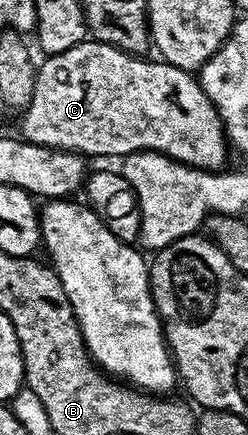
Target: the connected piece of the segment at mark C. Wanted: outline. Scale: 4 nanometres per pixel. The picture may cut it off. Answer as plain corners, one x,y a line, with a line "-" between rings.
91,38
84,39
78,46
70,46
57,56
49,56
36,69
36,81
34,82
34,98
22,110
24,116
20,120
19,135
43,148
56,148
59,152
75,152
85,158
91,156
117,156
123,158
135,152
160,152
164,156
169,156
172,160
177,160
179,164
189,164
191,168
203,168
205,170
216,170
221,167
224,155
230,152
229,145
226,143
224,135
224,124
220,120
220,115
215,106
206,98
202,90
199,79
193,73
182,70
173,64
164,63
163,59
144,60
143,55
124,52
121,48
115,48
109,44
103,44
101,40

